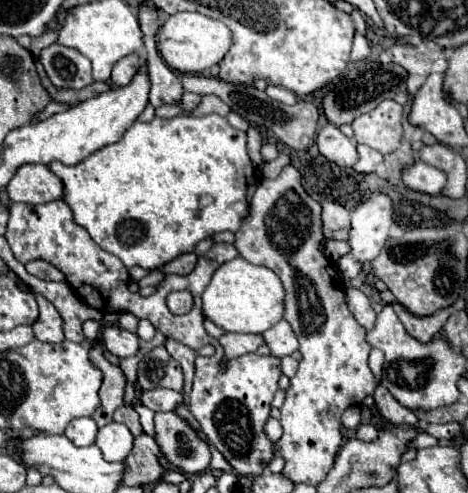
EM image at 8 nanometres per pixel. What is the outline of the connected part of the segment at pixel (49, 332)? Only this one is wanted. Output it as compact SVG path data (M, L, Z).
M21 283L21 289L33 293L35 299L37 299L37 303L39 303L39 317L33 323L35 337L39 341L47 341L47 343L61 343L65 337L63 337L63 321L61 321L57 309L41 293L31 291L27 285Z

